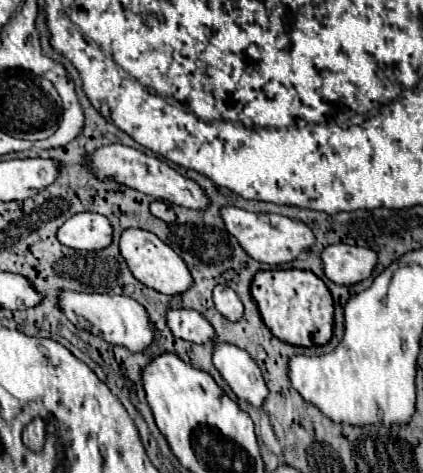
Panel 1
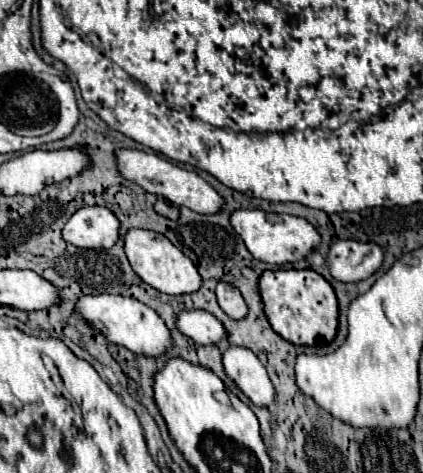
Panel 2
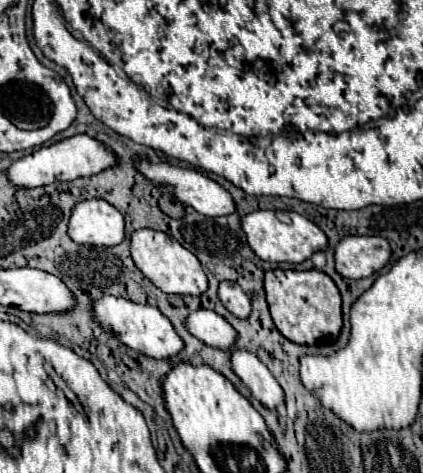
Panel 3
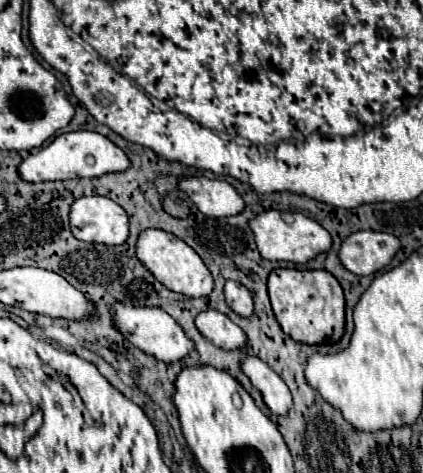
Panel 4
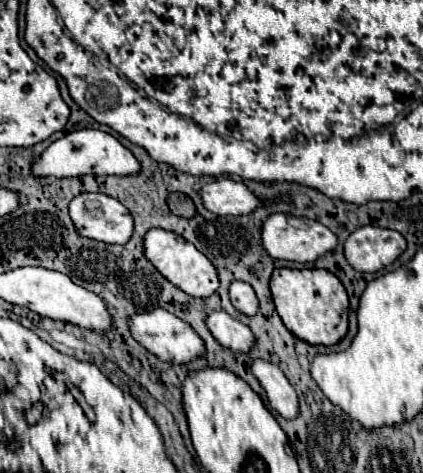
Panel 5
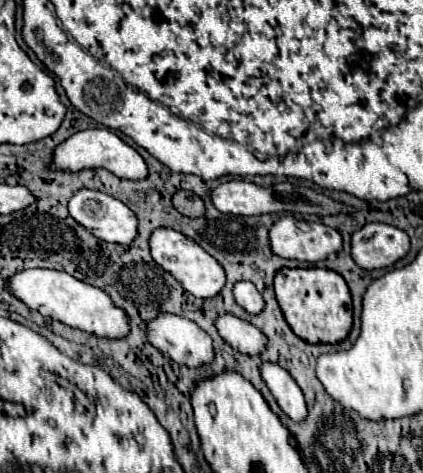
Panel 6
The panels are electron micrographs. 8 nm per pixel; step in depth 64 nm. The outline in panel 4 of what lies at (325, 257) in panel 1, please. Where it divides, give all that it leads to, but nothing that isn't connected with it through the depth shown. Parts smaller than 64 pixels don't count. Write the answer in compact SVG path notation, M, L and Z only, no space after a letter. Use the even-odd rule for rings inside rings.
M366 230L366 232L350 234L342 242L338 258L348 272L356 276L368 276L388 266L394 254L398 252L398 248L400 248L400 240L396 236Z

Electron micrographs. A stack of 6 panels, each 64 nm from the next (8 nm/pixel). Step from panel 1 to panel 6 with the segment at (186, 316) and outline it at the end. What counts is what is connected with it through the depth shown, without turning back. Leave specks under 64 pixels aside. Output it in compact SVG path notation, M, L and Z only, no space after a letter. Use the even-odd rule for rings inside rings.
M232 314L216 316L216 330L226 344L242 354L260 354L266 346L266 336L256 326Z

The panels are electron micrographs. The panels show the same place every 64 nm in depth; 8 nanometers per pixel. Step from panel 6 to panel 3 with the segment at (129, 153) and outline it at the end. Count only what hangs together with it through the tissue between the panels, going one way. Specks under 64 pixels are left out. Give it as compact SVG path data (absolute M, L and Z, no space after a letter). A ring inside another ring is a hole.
M80 134L80 136L72 136L68 140L62 140L58 144L42 146L34 152L14 160L10 164L6 176L8 176L10 184L16 188L40 188L40 186L54 184L60 180L76 180L80 176L92 176L114 164L116 164L114 154L108 148L104 148L102 142L98 142L86 134Z

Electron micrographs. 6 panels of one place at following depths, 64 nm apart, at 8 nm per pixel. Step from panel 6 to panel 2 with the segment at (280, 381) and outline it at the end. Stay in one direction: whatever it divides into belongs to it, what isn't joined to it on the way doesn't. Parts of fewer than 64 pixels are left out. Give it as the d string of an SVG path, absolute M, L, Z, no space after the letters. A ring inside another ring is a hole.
M240 346L222 350L222 366L228 378L254 402L254 406L268 406L274 400L274 388L254 352Z

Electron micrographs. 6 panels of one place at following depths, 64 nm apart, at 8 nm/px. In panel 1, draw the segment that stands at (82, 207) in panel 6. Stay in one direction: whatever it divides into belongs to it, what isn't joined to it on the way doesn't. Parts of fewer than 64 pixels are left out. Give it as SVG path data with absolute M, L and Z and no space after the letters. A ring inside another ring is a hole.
M82 212L68 218L58 228L56 238L74 250L102 250L112 242L112 226L100 214Z

